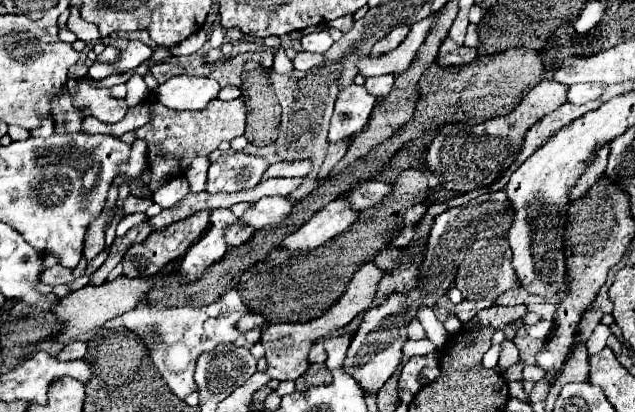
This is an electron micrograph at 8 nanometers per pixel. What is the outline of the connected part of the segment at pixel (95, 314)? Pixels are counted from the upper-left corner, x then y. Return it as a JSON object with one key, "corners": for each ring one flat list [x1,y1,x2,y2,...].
{"corners":[[119,275,115,281,105,281,103,285,97,285,97,287,87,285,83,289,73,291,71,295,61,299,61,309,55,311,59,321,63,321,67,325,67,329,61,331,55,339,57,341,73,341,83,333,87,333,95,327,101,327,105,321,115,319,115,317,135,309,145,299,145,295,151,291,151,287,153,287,153,279,129,279,125,275]]}

